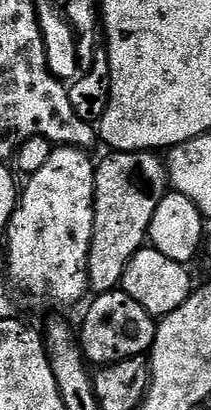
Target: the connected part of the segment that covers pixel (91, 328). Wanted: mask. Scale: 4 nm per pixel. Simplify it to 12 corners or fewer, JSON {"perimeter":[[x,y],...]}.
{"perimeter":[[121,288],[97,295],[80,326],[87,363],[149,351],[155,315]]}

